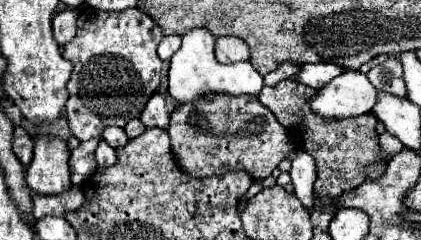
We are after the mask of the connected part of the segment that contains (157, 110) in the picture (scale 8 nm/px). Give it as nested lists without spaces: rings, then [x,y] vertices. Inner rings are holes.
[[[154,93],[154,95],[150,97],[150,101],[146,103],[140,119],[142,119],[142,123],[144,123],[146,127],[162,127],[162,129],[168,127],[170,115],[168,115],[168,109],[166,109],[164,97],[162,97],[160,93]]]

